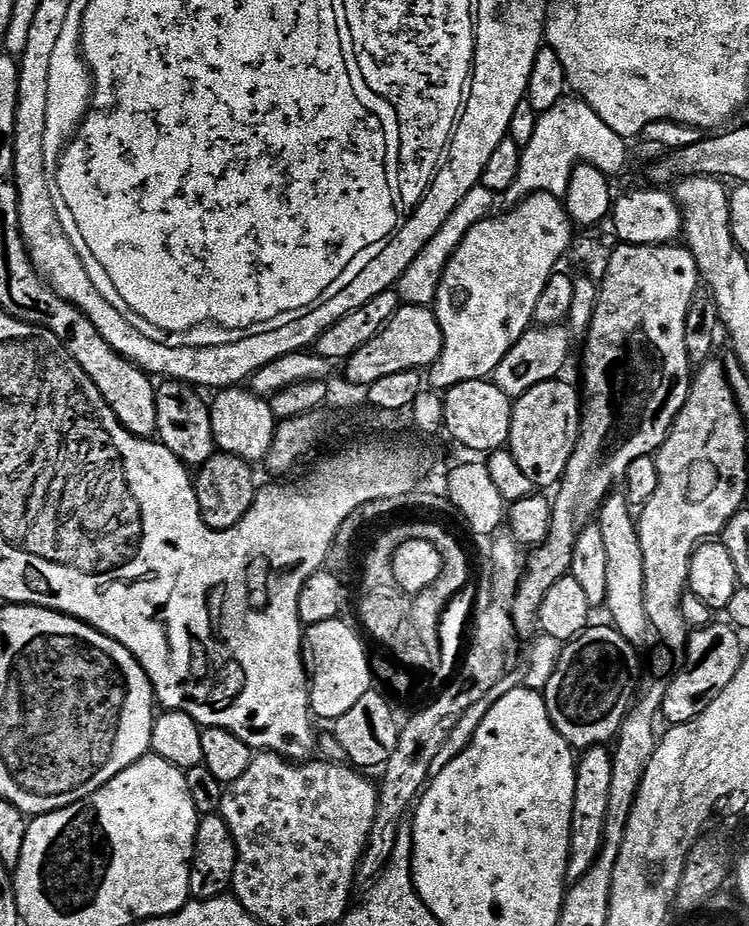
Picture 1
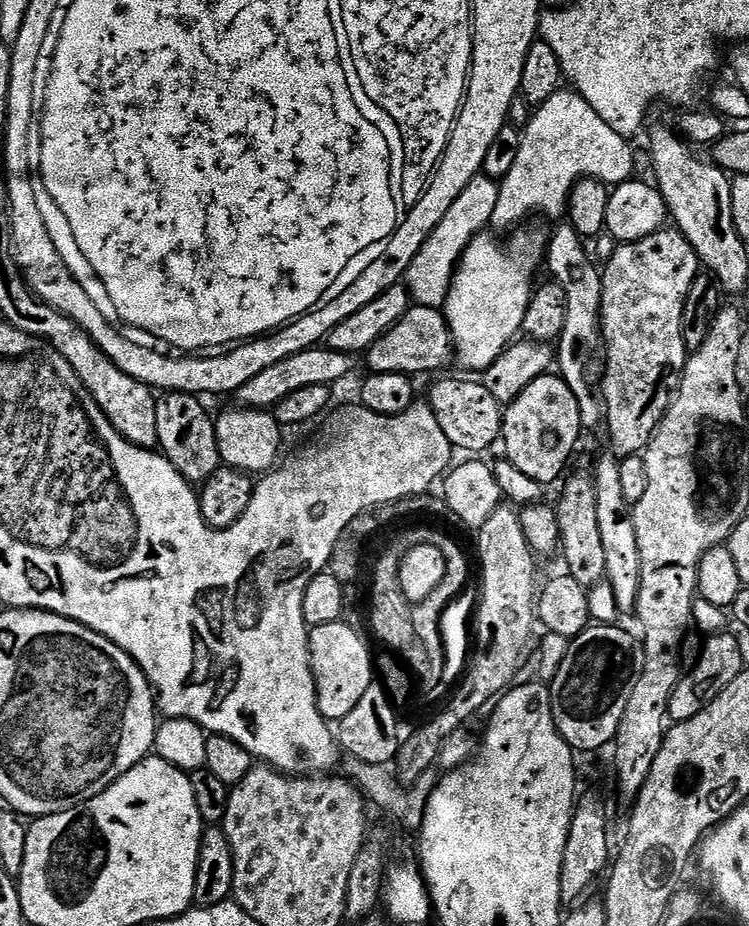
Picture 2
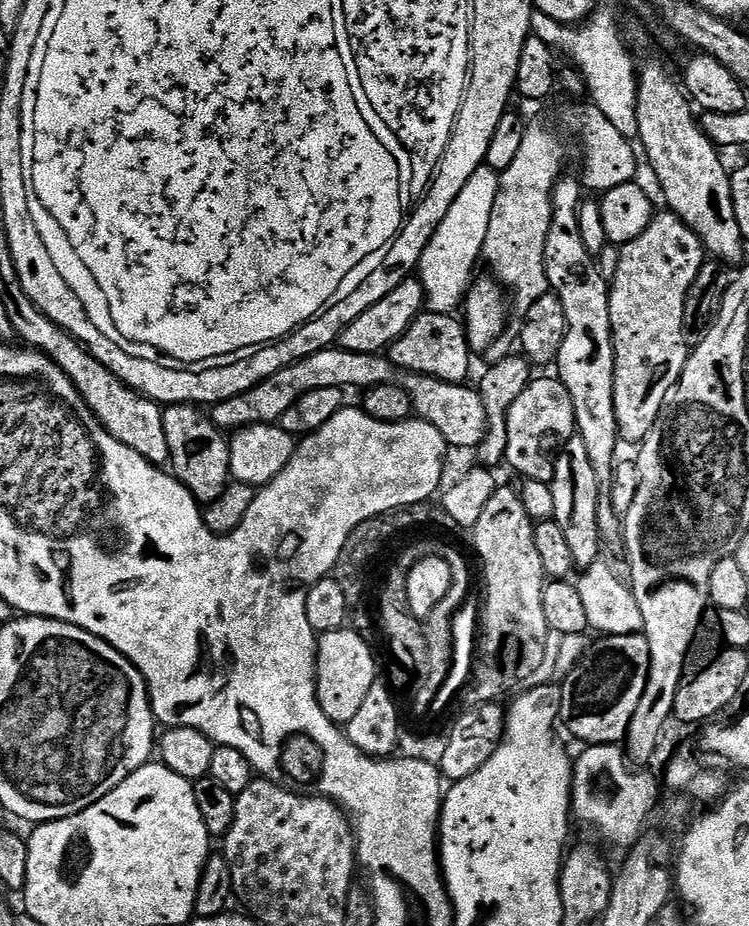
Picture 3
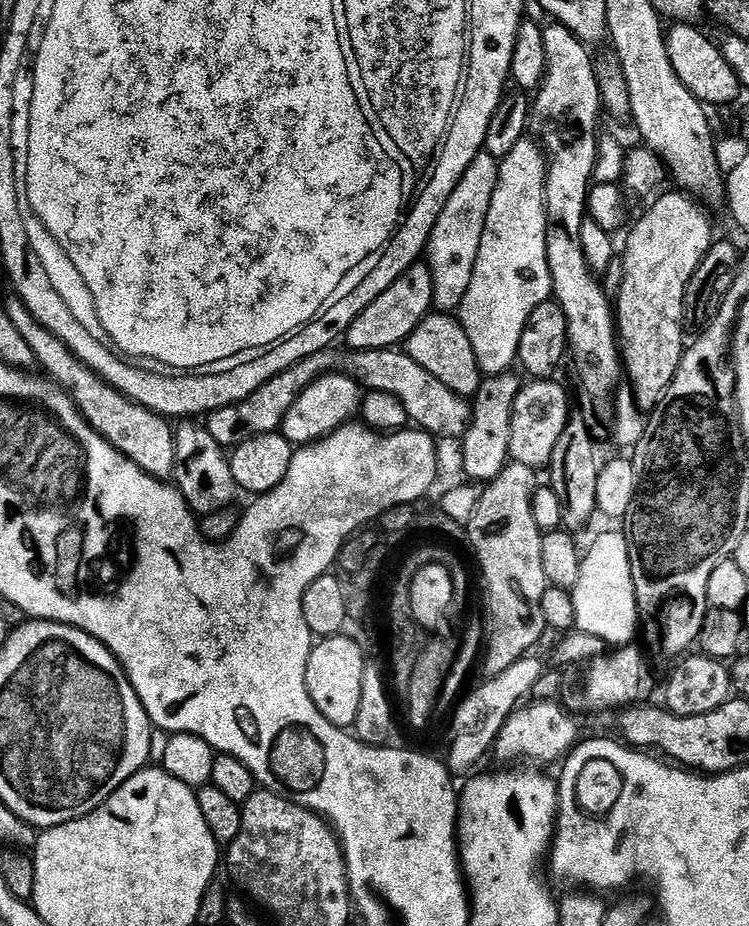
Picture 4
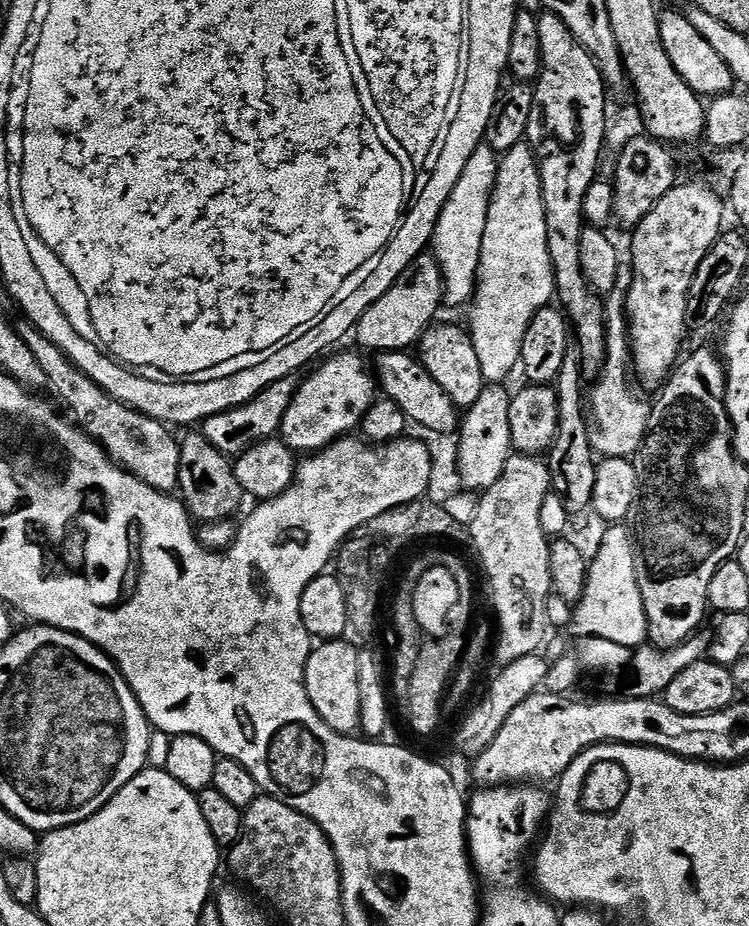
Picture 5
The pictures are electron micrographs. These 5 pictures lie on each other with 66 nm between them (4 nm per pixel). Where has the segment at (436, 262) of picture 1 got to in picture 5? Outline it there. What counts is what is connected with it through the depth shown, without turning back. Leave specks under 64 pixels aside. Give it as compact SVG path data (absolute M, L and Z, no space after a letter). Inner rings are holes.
M486 142L477 147L436 223L436 233L430 241L430 252L436 257L444 279L444 304L447 307L463 309L472 303L472 295L476 293L482 234L486 234L486 214L490 210L499 161L497 153Z

